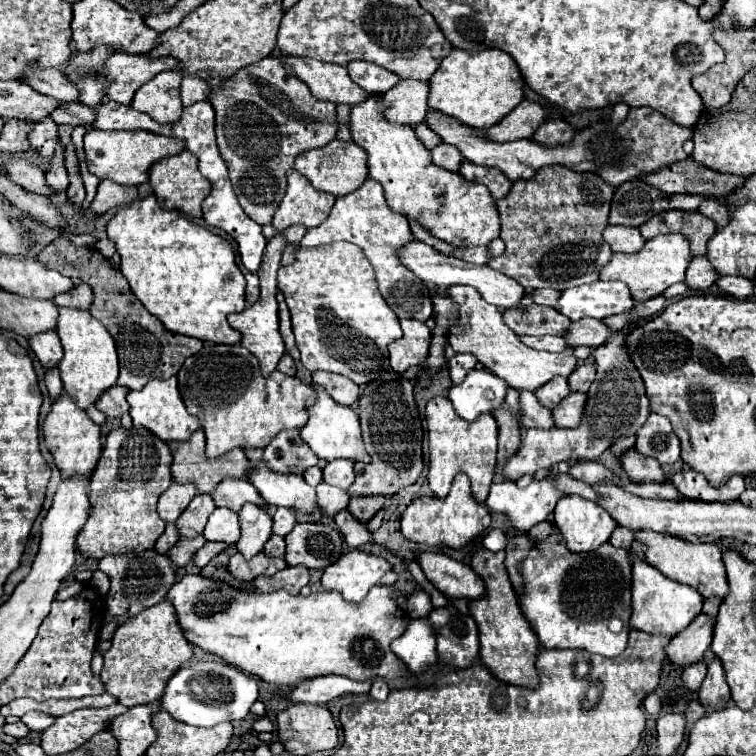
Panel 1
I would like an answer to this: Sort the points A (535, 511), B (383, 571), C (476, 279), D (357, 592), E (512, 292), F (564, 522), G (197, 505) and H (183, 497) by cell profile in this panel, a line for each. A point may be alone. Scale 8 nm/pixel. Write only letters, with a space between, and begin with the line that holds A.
A
B D
C E
F
G
H

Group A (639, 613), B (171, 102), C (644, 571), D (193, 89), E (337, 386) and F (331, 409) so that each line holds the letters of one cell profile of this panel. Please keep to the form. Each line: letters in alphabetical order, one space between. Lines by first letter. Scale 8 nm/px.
A C
B
D
E
F

